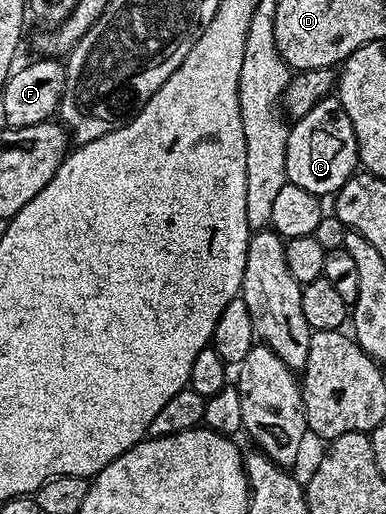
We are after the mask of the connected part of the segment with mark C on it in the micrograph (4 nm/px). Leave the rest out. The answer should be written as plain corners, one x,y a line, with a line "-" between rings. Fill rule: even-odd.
326,98
315,104
307,116
290,125
285,169
288,185
307,188
307,192
318,196
333,196
343,188
346,180
353,177
358,166
355,128
351,128
351,116
347,116
340,99

